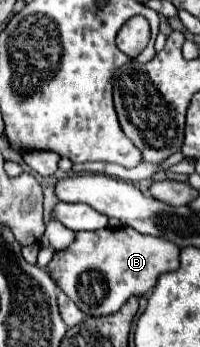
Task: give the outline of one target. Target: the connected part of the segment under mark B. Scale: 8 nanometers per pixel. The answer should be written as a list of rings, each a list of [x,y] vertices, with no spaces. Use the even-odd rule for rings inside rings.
[[[130,227],[78,231],[76,241],[56,251],[48,263],[48,273],[54,283],[90,317],[116,313],[132,295],[146,295],[162,273],[180,267],[180,249],[162,237],[142,235]]]

